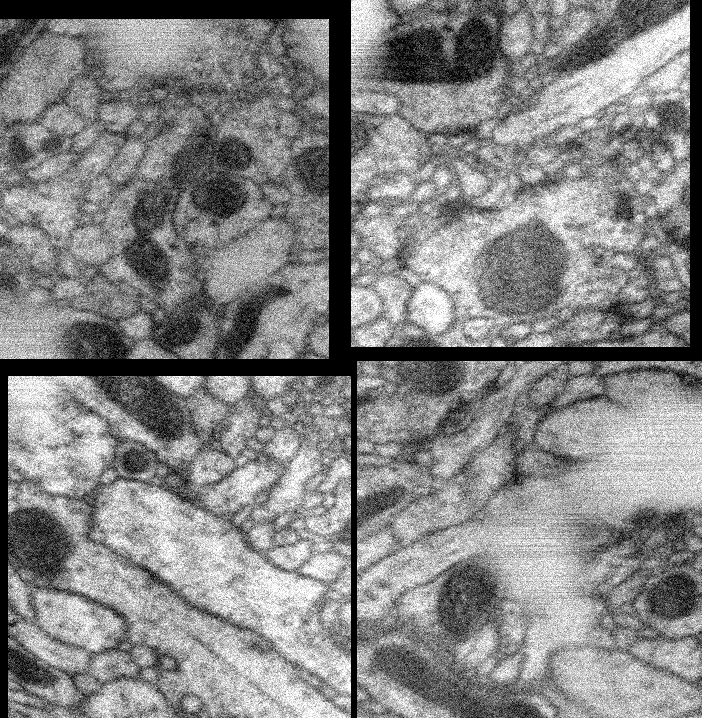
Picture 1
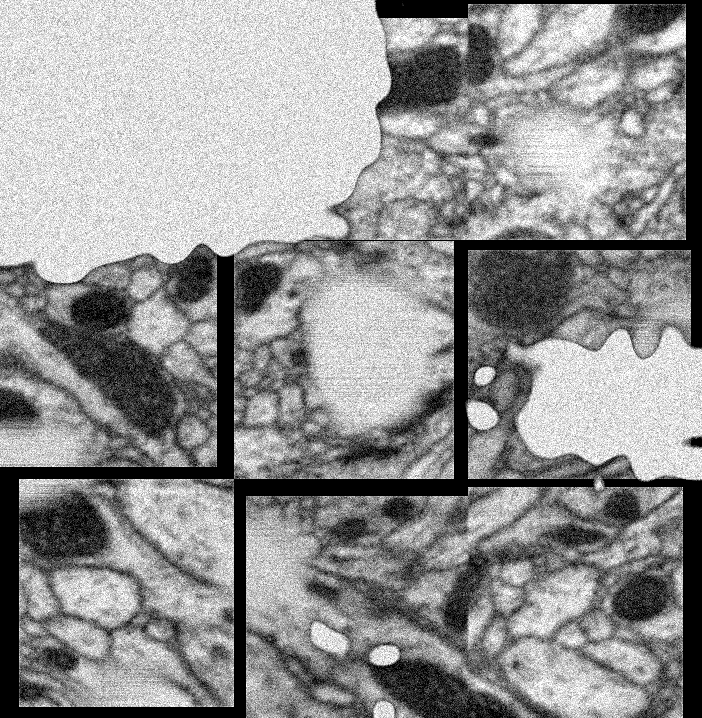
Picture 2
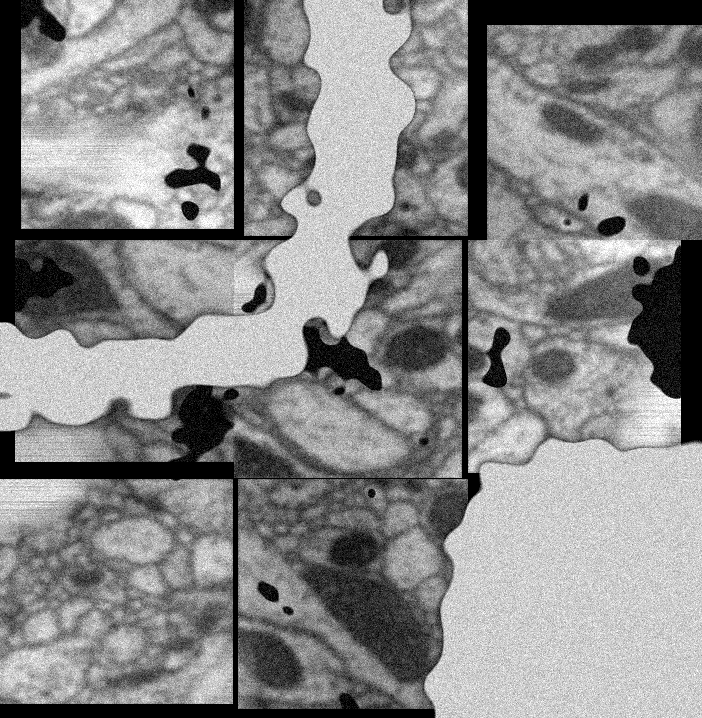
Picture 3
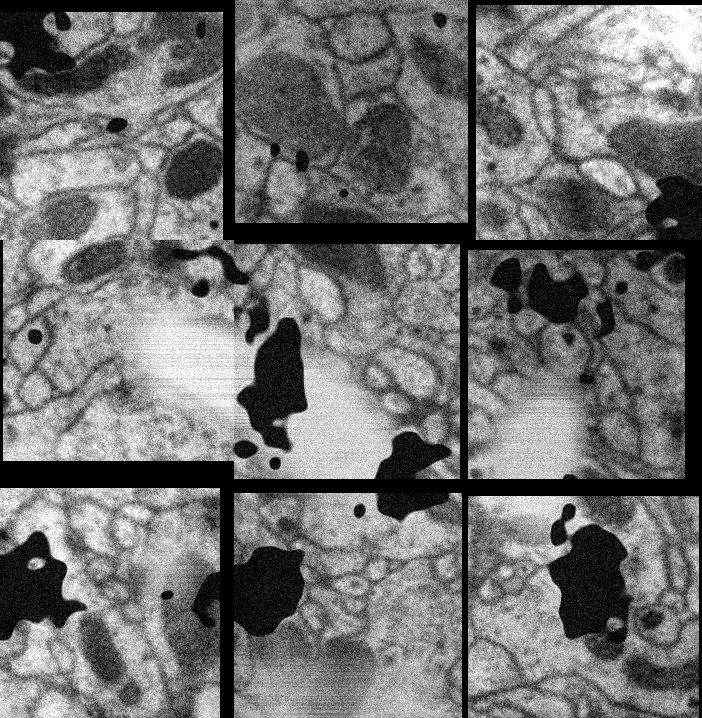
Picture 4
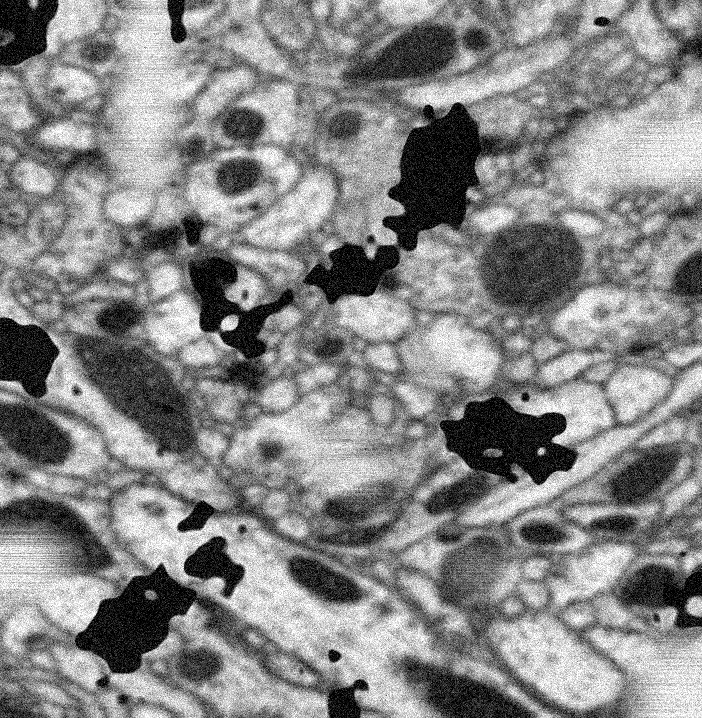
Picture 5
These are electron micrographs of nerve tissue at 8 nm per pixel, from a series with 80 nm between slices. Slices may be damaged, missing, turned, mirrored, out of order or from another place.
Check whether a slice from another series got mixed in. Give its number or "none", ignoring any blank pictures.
4

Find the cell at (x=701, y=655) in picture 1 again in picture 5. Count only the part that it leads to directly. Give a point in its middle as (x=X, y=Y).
(x=637, y=654)

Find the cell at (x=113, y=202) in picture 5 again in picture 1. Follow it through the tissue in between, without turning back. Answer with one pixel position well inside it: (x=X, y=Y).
(x=91, y=245)

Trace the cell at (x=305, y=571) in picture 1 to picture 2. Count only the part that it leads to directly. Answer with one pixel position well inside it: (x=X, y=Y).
(x=357, y=563)

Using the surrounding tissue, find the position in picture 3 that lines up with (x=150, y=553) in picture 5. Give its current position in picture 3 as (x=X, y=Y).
(x=164, y=297)

